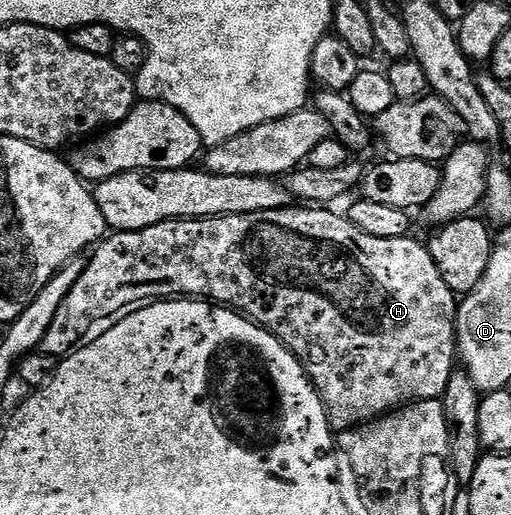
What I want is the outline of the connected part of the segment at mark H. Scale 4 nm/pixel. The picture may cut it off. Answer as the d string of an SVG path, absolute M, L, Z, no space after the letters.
M288 207L256 213L230 213L227 217L162 221L153 227L145 227L128 233L112 232L94 246L90 254L91 261L89 257L84 264L81 279L73 283L73 291L65 295L65 303L61 303L57 315L53 315L53 323L49 331L45 331L42 352L48 357L62 359L68 353L74 353L76 349L101 339L101 335L105 335L105 331L111 329L111 320L116 315L156 299L202 299L230 307L235 312L250 317L255 324L268 329L282 345L286 345L287 350L303 364L303 370L315 384L323 406L327 408L327 417L331 421L332 430L350 431L356 425L366 425L367 422L374 421L404 405L410 405L413 401L433 401L442 398L452 373L457 369L455 343L457 294L448 287L445 279L441 279L441 271L437 271L437 263L433 259L430 248L424 242L422 245L421 242L414 241L414 236L411 235L397 239L377 239L377 235L365 235L365 231L358 229L353 222L347 220L346 216L339 214L338 217L337 214L330 213L331 211L327 207Z

